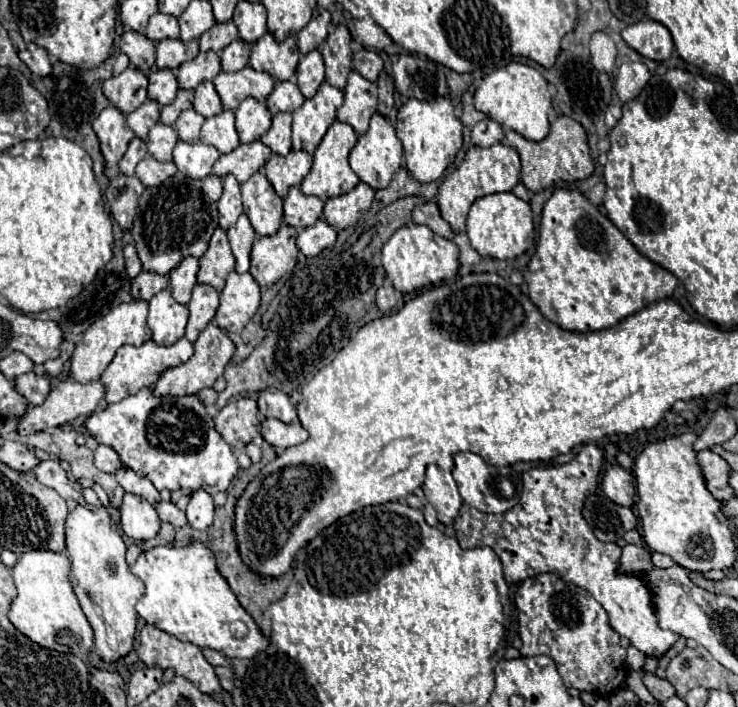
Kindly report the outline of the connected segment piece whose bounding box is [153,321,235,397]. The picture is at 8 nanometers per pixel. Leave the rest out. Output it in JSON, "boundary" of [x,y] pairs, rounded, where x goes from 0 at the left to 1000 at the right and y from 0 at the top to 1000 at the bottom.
{"boundary":[[[289,454],[272,468],[272,474],[262,485],[262,491],[264,491],[264,499],[253,513],[243,516],[243,519],[232,519],[224,525],[224,530],[215,533],[215,539],[207,547],[207,559],[213,559],[213,562],[221,562],[221,559],[251,562],[251,559],[267,559],[278,547],[289,547],[291,536],[302,528],[305,516],[310,513],[310,508],[318,499],[318,488],[313,485],[313,479]]]}

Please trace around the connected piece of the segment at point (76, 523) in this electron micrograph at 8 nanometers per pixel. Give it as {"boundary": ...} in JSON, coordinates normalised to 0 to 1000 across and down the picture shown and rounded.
{"boundary":[[[104,714],[91,731],[91,785],[99,796],[93,822],[118,870],[121,884],[129,893],[129,921],[142,938],[156,938],[180,918],[186,893],[183,853],[196,836],[191,819],[186,819],[169,796],[169,768],[164,757],[150,745],[148,714],[137,714],[123,723],[115,714]]]}

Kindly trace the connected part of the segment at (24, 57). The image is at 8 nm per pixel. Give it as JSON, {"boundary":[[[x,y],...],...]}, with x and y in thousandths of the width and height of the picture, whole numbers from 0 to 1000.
{"boundary":[[[37,64],[37,69],[26,72],[26,81],[28,86],[42,98],[42,103],[47,109],[61,109],[66,106],[69,100],[69,86],[66,86],[66,78],[58,66],[50,66],[50,64]]]}

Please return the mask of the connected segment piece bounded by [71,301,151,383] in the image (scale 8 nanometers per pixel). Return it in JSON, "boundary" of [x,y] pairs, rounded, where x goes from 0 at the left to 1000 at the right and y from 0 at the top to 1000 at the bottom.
{"boundary":[[[178,426],[164,429],[164,434],[156,434],[142,448],[131,451],[115,471],[107,488],[102,488],[102,496],[96,502],[96,533],[107,542],[121,542],[137,533],[137,528],[145,522],[145,516],[153,511],[156,496],[175,485],[175,488],[194,488],[205,479],[205,468],[199,463],[199,426]]]}

